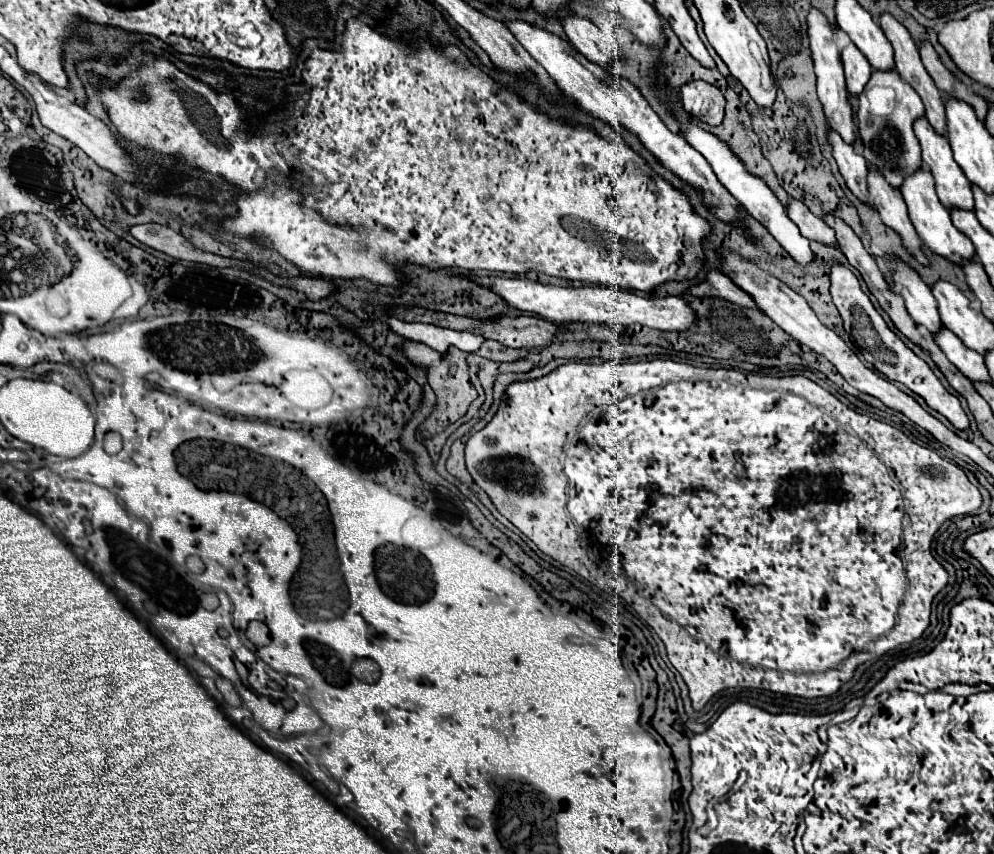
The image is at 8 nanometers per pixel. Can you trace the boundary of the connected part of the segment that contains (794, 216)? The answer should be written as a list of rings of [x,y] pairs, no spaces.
[[[791,199],[789,207],[787,207],[787,215],[799,227],[801,235],[807,237],[809,241],[819,241],[819,243],[839,249],[839,243],[835,239],[835,231],[823,219],[815,217],[801,201]]]

